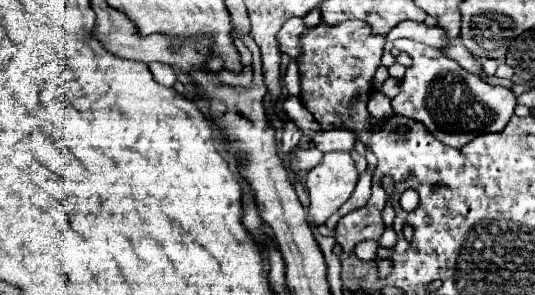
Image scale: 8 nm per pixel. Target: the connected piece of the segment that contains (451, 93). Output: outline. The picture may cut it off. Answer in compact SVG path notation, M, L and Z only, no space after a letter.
M399 40L399 50L407 52L413 62L401 80L401 92L391 100L395 114L401 114L401 116L421 122L437 140L441 140L453 148L465 146L467 142L471 142L479 134L501 132L505 128L505 124L509 122L509 118L513 116L513 110L517 106L515 94L509 88L485 84L479 76L463 70L457 62L447 58L441 50L433 50L431 46L411 46L411 44L417 44L417 42Z

